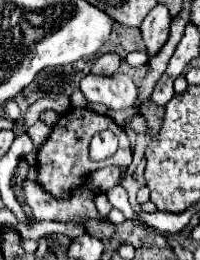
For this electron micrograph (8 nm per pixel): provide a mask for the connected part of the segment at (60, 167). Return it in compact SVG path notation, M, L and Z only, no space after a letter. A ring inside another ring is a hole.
M71 107L67 113L63 113L59 117L59 121L51 127L51 135L49 139L39 147L37 151L37 183L47 191L51 193L55 199L69 199L71 193L75 189L79 189L87 177L101 169L101 167L107 167L111 163L131 163L131 143L129 143L129 137L125 133L123 127L119 127L111 117L107 115L101 115L101 113L95 113L87 107ZM103 129L111 129L117 137L119 137L119 149L115 155L111 155L109 159L103 159L103 161L93 161L89 157L89 141L91 137L97 133L97 131L103 131Z

